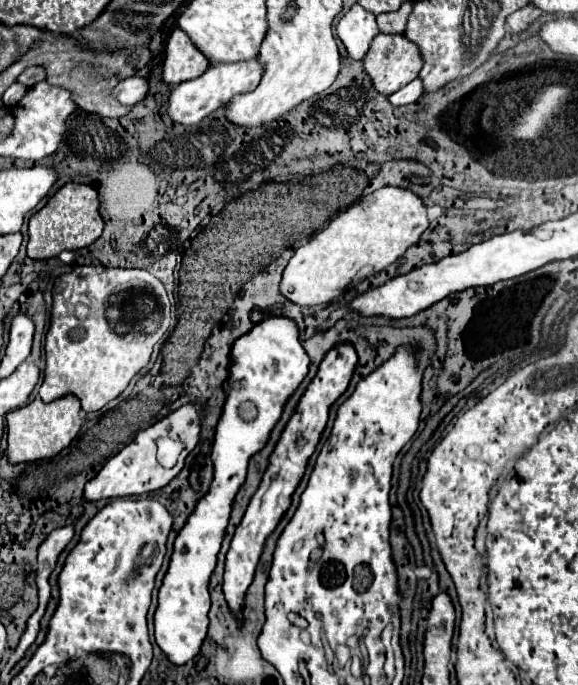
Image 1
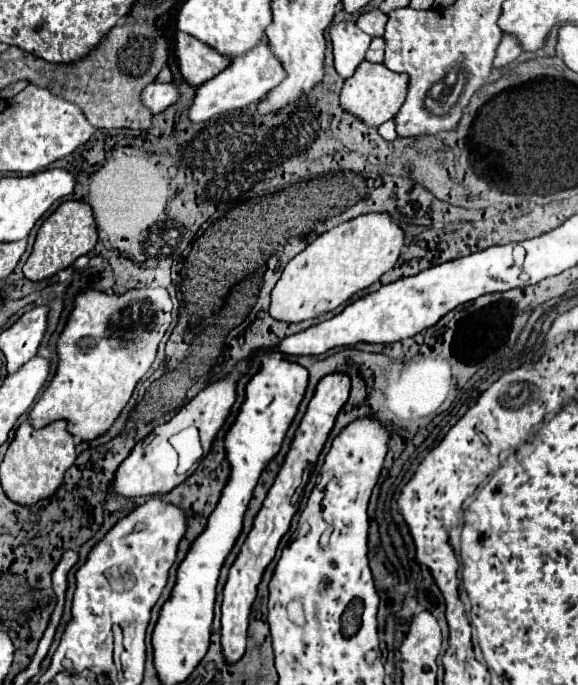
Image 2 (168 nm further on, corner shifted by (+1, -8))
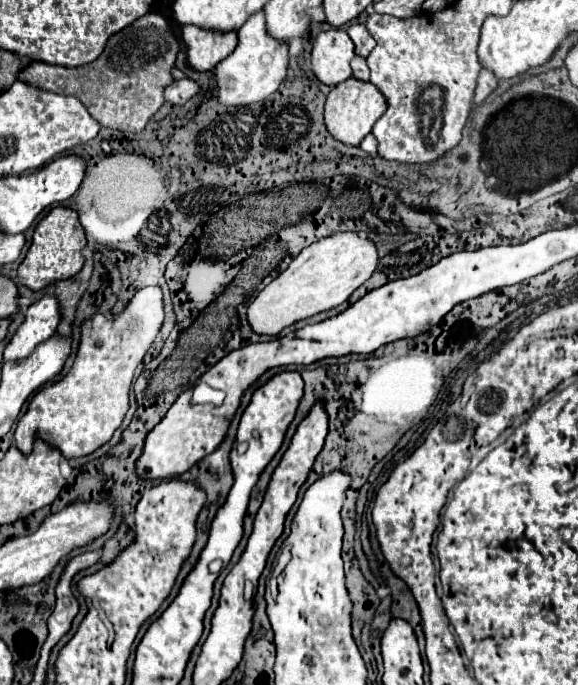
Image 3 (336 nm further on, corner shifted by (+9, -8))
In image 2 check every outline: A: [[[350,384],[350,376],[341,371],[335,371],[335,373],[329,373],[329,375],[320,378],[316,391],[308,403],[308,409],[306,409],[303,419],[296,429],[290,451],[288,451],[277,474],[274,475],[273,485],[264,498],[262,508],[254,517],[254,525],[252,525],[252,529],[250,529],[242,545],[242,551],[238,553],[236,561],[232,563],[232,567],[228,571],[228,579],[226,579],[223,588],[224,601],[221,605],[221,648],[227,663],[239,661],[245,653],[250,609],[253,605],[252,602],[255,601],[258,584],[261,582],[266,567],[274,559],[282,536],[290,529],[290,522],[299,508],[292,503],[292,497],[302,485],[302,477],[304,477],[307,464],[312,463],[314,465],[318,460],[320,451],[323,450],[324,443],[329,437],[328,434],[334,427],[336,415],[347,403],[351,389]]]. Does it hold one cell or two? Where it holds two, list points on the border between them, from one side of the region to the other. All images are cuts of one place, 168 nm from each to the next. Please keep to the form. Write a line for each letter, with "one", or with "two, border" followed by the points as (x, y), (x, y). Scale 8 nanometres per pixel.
A: one

